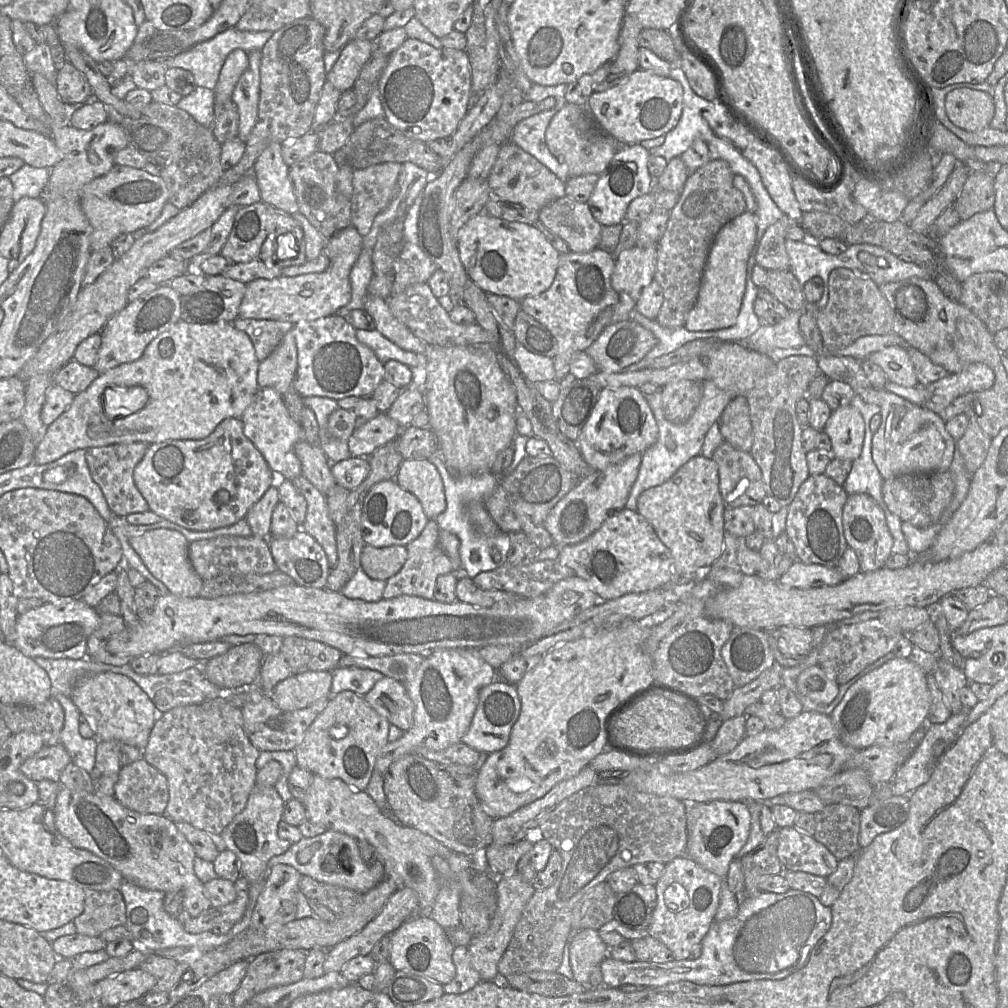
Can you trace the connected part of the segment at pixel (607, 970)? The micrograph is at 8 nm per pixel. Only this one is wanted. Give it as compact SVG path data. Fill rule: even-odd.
M789 889L784 893L758 892L743 897L737 914L724 921L713 921L701 941L701 955L695 960L675 960L666 963L652 963L635 960L624 962L606 957L599 965L602 986L619 988L622 985L659 987L679 981L690 981L698 985L723 986L752 980L780 980L799 971L809 955L831 927L831 907L824 906L819 897L800 890Z

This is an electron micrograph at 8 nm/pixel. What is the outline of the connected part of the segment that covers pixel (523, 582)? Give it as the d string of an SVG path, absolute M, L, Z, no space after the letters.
M558 560L535 561L524 566L507 562L497 569L484 571L473 578L483 590L502 590L525 598L535 598L548 592L559 581L576 575Z

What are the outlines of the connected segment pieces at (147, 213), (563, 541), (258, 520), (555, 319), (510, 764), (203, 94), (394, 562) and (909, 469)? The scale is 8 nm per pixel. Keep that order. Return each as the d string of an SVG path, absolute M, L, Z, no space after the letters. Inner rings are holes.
M114 165L108 173L84 185L79 196L81 209L93 228L90 248L95 252L110 246L122 234L132 234L138 229L149 226L168 202L168 189L160 176L153 176L142 169Z
M642 453L633 454L604 470L591 470L549 512L544 526L553 538L554 545L563 547L579 543L595 531L613 512L625 508L628 496L635 483Z
M274 484L265 494L251 506L245 516L252 535L260 538L269 538L271 533L272 513L280 502L277 485Z
M601 248L584 253L563 253L550 288L537 296L525 297L520 302L521 309L545 325L557 341L557 354L553 358L554 381L561 385L571 379L569 368L572 356L585 351L610 324L619 302L619 295L611 286L614 266L613 255Z
M627 620L614 629L583 635L546 652L541 661L516 684L521 701L520 715L512 727L508 744L490 753L478 770L475 792L485 812L493 819L510 815L548 793L556 784L576 776L605 747L608 715L619 703L653 678L644 640L650 629L646 620Z
M197 86L192 93L182 97L175 107L186 111L196 122L212 130L214 124L214 103L214 91Z
M365 545L361 555L361 568L370 578L386 581L400 571L407 556L407 548L403 545Z
M882 394L882 426L872 439L872 458L884 480L906 474L931 474L950 470L956 441L946 430L946 422L936 413L893 394Z

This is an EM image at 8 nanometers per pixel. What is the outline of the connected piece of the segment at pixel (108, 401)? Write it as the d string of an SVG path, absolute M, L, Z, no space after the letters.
M111 386L103 394L103 409L110 418L125 417L141 410L148 393L141 386Z

